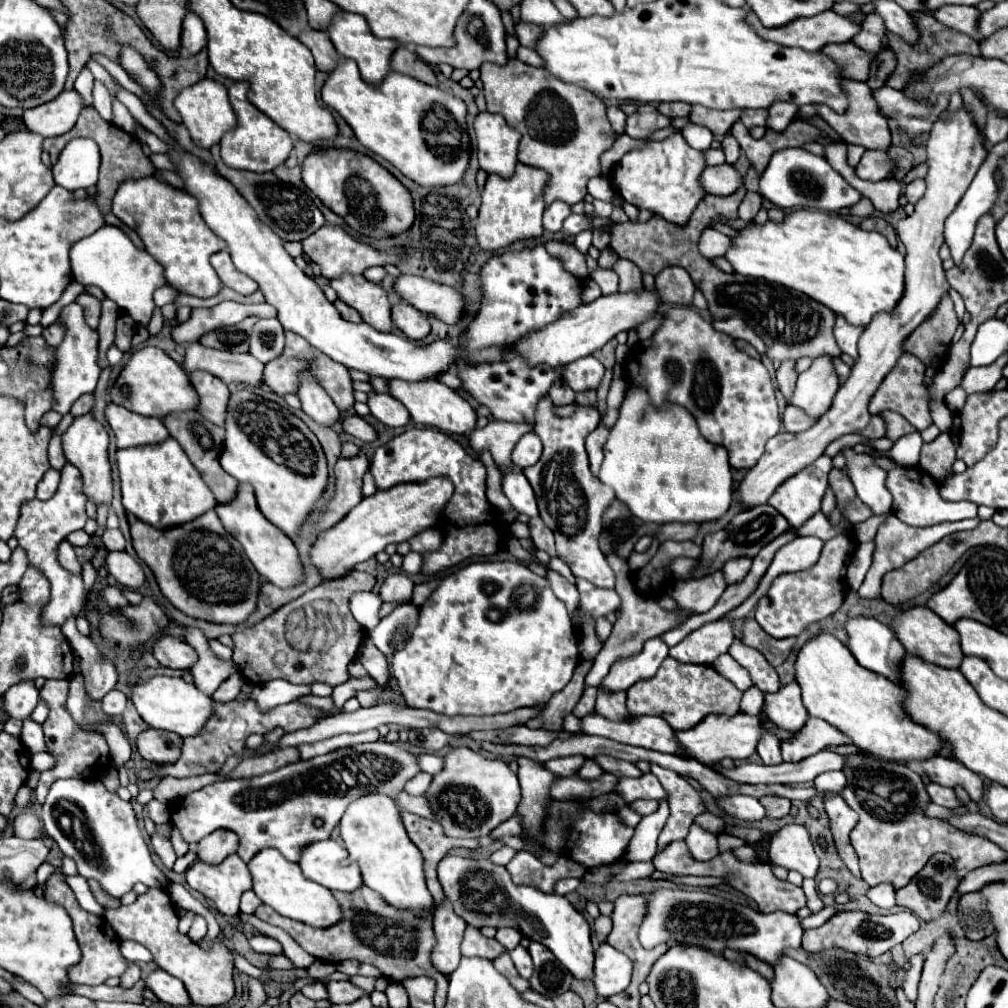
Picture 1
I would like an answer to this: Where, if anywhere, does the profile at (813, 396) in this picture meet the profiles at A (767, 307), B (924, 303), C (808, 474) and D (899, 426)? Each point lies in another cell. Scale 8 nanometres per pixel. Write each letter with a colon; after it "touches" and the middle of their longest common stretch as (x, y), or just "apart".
A: touches (824, 356)
B: touches (831, 402)
C: apart
D: apart

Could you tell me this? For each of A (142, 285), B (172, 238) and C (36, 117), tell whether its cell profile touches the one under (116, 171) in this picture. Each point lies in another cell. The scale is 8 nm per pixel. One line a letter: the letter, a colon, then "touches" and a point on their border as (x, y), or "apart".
A: touches (131, 239)
B: touches (117, 190)
C: touches (66, 131)

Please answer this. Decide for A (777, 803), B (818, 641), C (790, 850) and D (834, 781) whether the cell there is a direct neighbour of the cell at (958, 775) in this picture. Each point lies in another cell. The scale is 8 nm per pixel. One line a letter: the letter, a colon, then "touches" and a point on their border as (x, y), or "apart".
A: apart
B: touches (928, 757)
C: apart
D: apart

